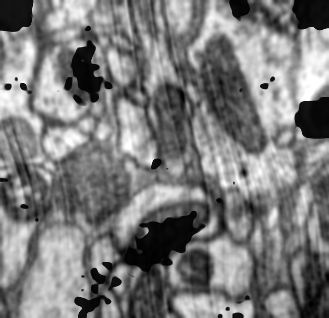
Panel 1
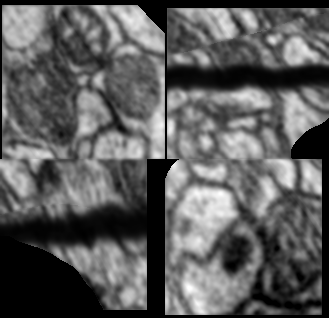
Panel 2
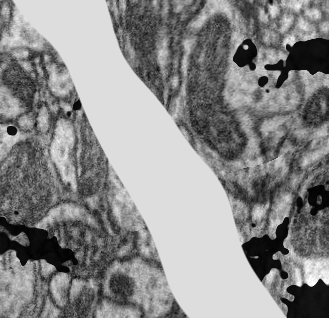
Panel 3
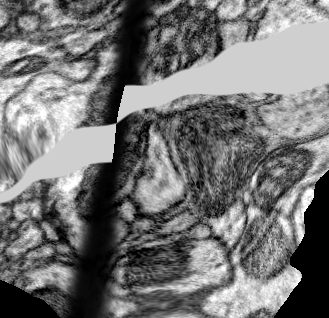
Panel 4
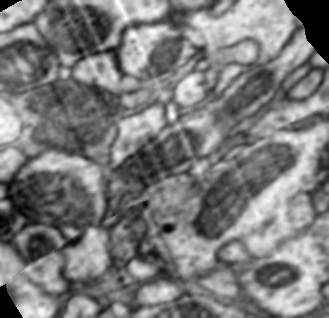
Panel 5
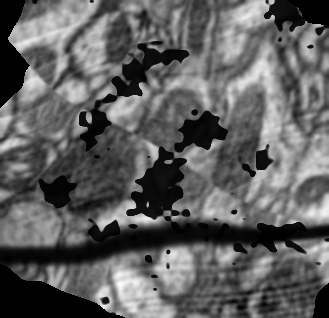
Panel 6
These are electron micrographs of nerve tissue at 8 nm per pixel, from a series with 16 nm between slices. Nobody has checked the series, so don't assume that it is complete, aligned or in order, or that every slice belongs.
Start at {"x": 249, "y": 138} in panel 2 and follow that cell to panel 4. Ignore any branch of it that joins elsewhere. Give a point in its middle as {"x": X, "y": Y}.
{"x": 30, "y": 238}

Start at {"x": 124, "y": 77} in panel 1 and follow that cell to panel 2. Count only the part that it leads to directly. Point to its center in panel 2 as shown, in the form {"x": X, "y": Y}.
{"x": 299, "y": 56}

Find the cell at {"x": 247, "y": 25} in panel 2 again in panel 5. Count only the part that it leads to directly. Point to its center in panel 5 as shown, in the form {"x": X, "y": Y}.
{"x": 140, "y": 98}

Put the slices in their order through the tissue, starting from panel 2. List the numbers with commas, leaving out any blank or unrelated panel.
2, 3, 4, 5, 6, 1

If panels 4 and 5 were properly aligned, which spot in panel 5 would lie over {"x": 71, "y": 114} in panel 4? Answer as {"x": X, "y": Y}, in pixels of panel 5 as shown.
{"x": 259, "y": 204}

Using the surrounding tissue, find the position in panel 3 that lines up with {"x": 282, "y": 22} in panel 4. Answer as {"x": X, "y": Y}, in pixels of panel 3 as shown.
{"x": 17, "y": 287}

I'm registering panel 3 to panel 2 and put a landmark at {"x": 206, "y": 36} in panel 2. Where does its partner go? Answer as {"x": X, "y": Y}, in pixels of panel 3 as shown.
{"x": 76, "y": 149}

